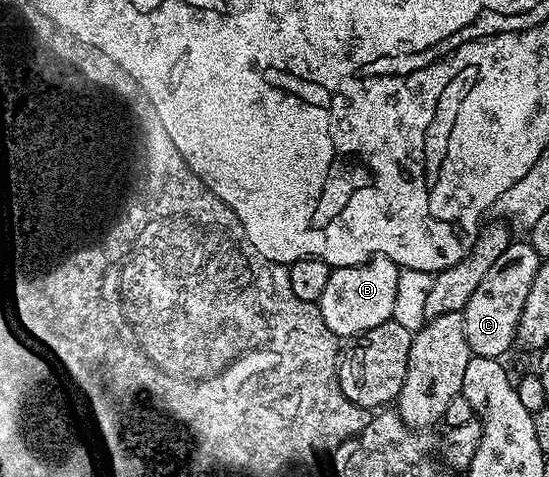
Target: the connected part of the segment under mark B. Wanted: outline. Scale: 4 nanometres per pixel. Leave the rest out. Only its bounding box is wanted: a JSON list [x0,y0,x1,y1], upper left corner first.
[318,256,400,338]

